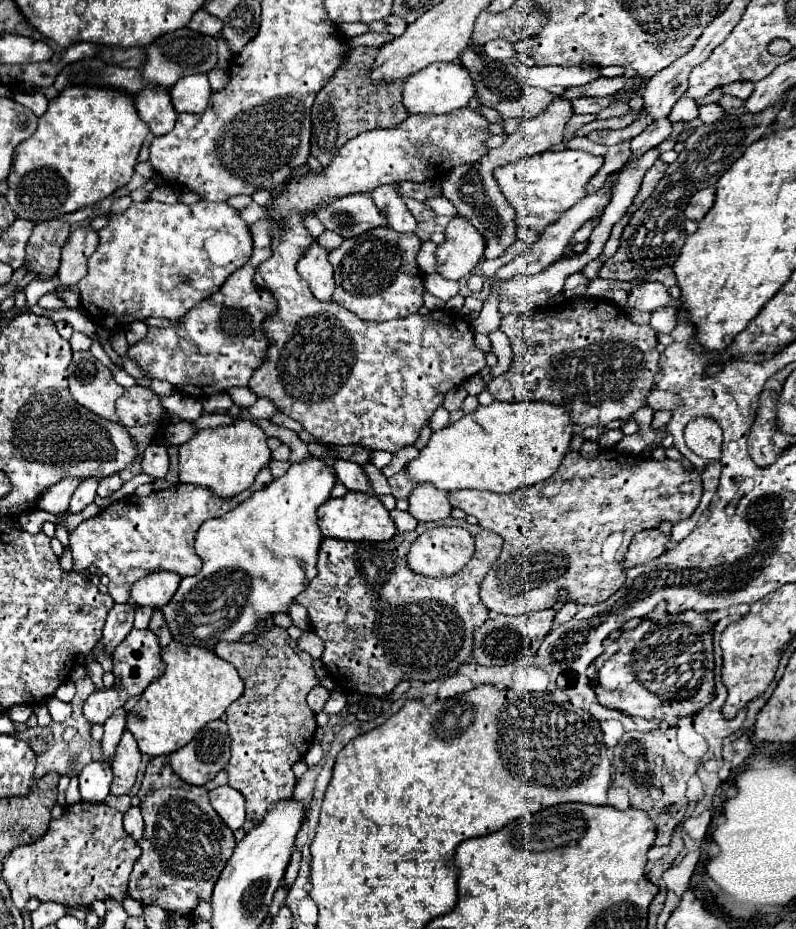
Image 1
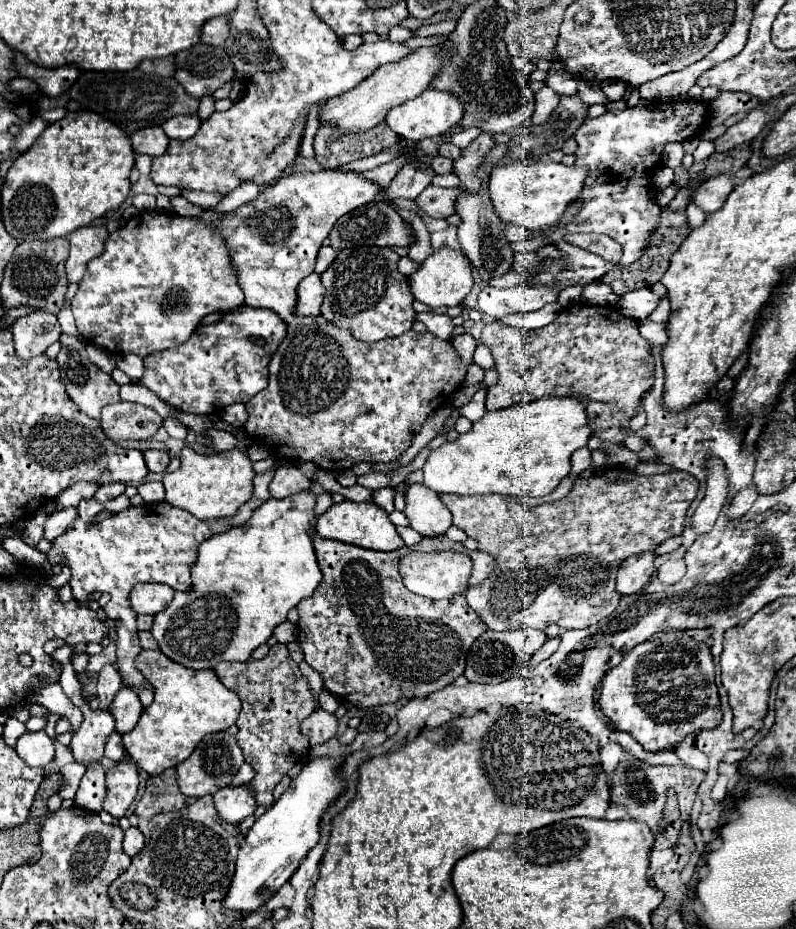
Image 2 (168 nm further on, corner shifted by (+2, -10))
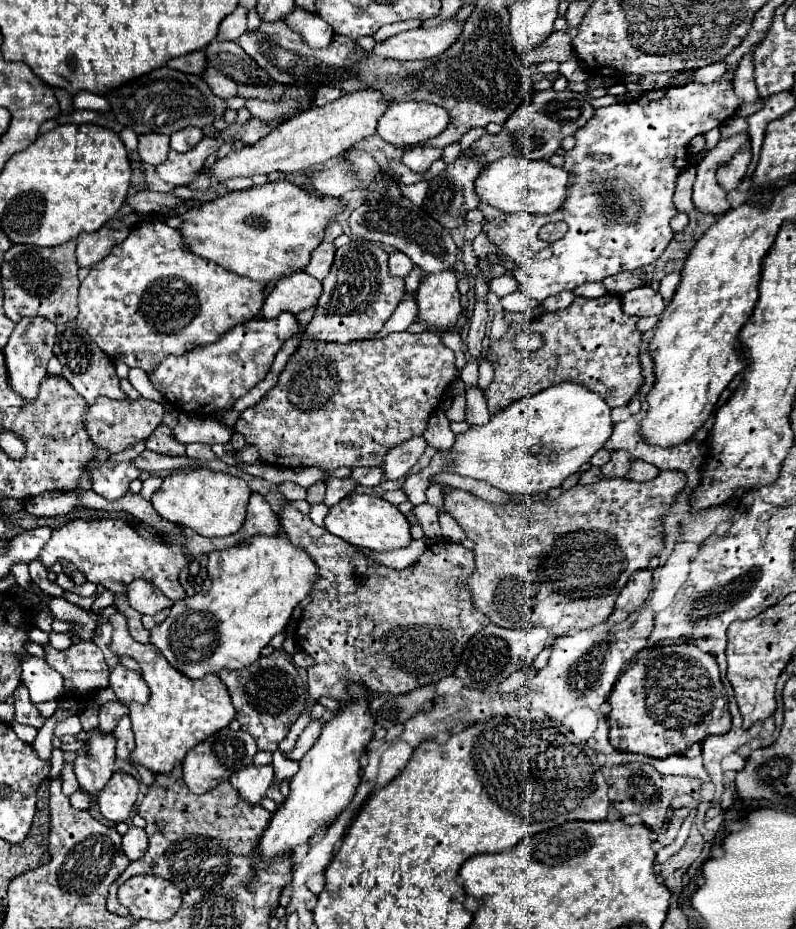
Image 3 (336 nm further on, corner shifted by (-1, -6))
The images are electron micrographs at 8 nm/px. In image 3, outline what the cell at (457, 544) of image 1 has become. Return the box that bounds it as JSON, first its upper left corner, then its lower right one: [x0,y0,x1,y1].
[444,471,686,637]

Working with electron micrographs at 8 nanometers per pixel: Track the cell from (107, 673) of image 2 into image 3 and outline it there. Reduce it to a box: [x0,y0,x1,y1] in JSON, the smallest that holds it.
[98,701,128,733]

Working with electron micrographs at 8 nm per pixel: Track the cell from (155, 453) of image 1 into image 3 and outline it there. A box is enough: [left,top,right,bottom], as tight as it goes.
[146,425,186,457]

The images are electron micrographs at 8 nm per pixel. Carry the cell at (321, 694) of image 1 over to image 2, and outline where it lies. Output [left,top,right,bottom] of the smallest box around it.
[301,709,337,745]

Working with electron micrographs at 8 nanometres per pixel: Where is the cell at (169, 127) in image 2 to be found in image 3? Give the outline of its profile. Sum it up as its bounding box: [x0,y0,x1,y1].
[170,127,202,151]

